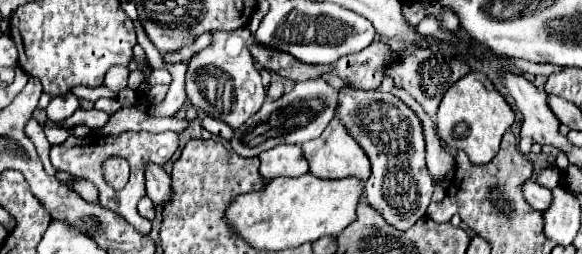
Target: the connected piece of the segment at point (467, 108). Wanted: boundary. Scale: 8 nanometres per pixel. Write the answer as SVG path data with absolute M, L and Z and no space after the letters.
M470 72L444 94L438 106L438 136L450 150L462 150L474 164L488 164L500 146L500 140L514 122L514 112L502 94L482 72Z

